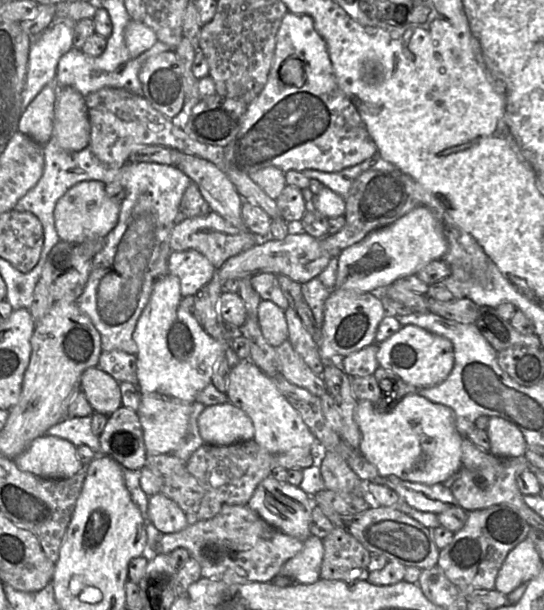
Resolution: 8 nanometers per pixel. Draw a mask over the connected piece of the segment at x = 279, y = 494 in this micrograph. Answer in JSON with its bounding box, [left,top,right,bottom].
[247,474,317,542]

